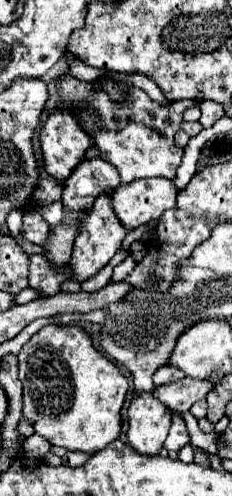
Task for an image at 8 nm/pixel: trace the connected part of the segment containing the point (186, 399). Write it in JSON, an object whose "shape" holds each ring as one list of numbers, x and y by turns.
{"shape":[[183,378,173,384,165,384,153,390,153,394,159,396,159,400,173,412,185,412,189,410,197,400,203,400,209,390,215,384,211,380,195,380,195,378]]}

